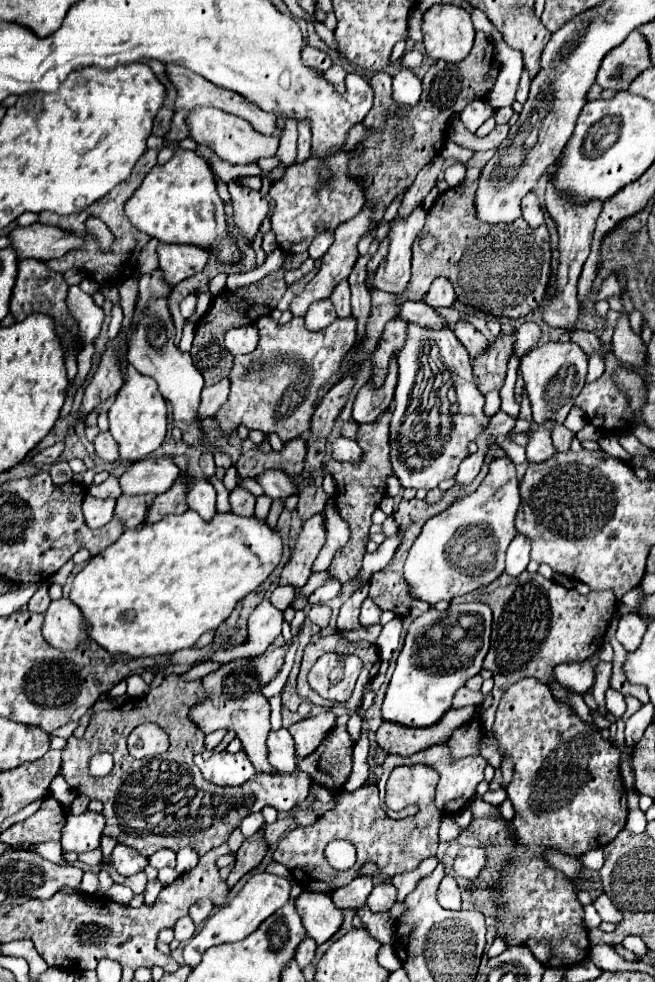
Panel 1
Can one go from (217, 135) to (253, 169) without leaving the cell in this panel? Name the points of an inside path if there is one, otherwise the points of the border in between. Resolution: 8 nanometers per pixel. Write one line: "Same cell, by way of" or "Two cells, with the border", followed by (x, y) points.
Two cells, with the border (197, 144), (208, 146), (222, 160), (233, 165), (256, 163)

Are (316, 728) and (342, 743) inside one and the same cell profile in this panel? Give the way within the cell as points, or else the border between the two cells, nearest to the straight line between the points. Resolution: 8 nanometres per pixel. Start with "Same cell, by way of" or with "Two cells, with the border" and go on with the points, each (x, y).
Two cells, with the border (297, 759), (302, 759), (315, 752), (321, 741), (324, 741), (327, 733), (335, 725)

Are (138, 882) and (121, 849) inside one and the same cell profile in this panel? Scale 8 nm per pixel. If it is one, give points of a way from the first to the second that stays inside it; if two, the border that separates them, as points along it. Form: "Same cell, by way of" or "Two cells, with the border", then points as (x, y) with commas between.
Two cells, with the border (109, 863), (112, 863), (112, 866), (124, 876), (130, 877), (143, 873)

